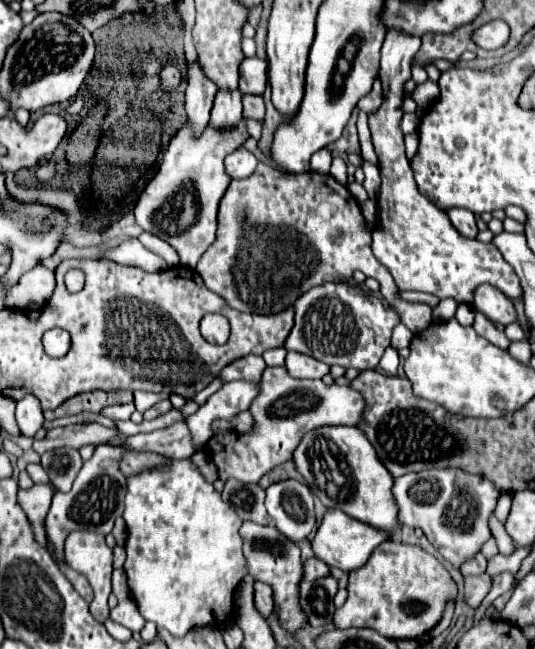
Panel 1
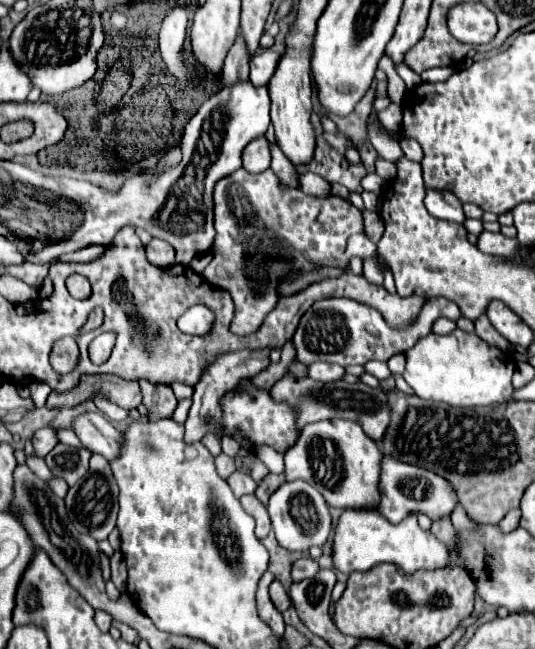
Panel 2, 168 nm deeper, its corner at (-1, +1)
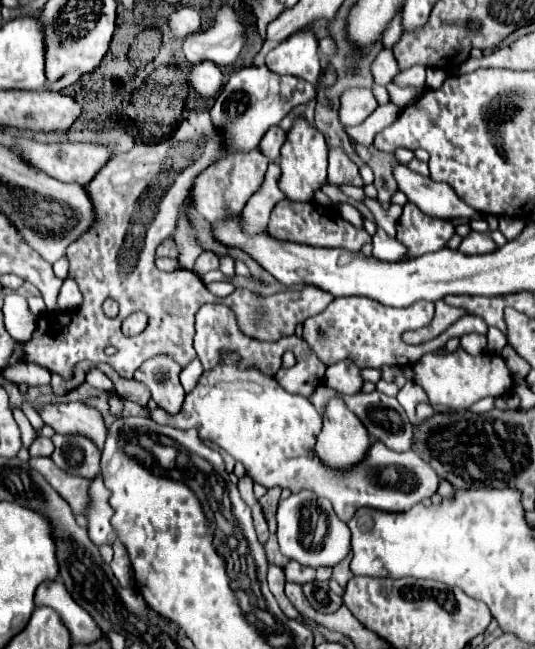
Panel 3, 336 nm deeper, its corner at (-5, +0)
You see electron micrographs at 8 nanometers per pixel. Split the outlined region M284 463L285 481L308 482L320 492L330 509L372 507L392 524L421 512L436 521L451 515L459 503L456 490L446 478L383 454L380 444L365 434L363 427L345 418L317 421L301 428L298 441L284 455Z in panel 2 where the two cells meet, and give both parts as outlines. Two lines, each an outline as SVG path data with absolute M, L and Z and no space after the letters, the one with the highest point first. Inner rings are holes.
M345 418L317 421L301 428L298 441L292 446L292 449L288 450L287 455L284 455L285 481L304 480L304 482L308 482L310 486L314 486L320 492L330 509L345 510L364 507L375 509L380 501L378 482L382 458L383 451L381 451L380 444L365 434L363 427L359 426L356 421Z
M383 454L379 473L380 501L375 509L392 524L398 524L410 514L418 515L421 512L428 515L432 521L436 521L440 517L451 515L456 503L459 503L456 490L449 485L446 478L438 476L431 470L420 468L420 466L401 462L392 455Z

